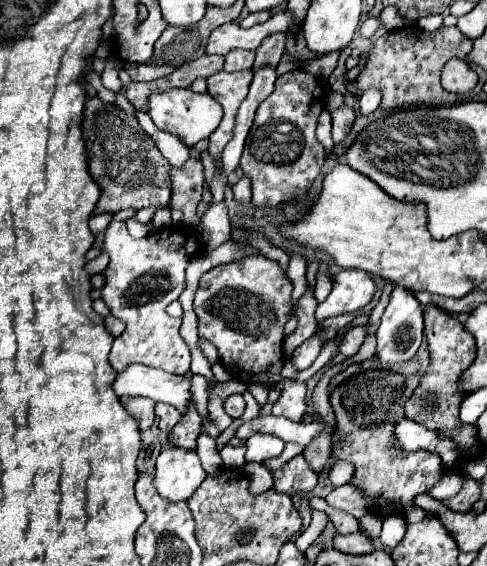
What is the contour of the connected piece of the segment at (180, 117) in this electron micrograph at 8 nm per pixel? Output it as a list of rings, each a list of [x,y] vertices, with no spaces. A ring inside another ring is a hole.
[[[171,90],[171,92],[153,92],[149,100],[149,114],[159,130],[165,130],[181,138],[187,146],[197,144],[201,138],[207,138],[221,122],[223,108],[209,94],[197,94],[193,90]]]

